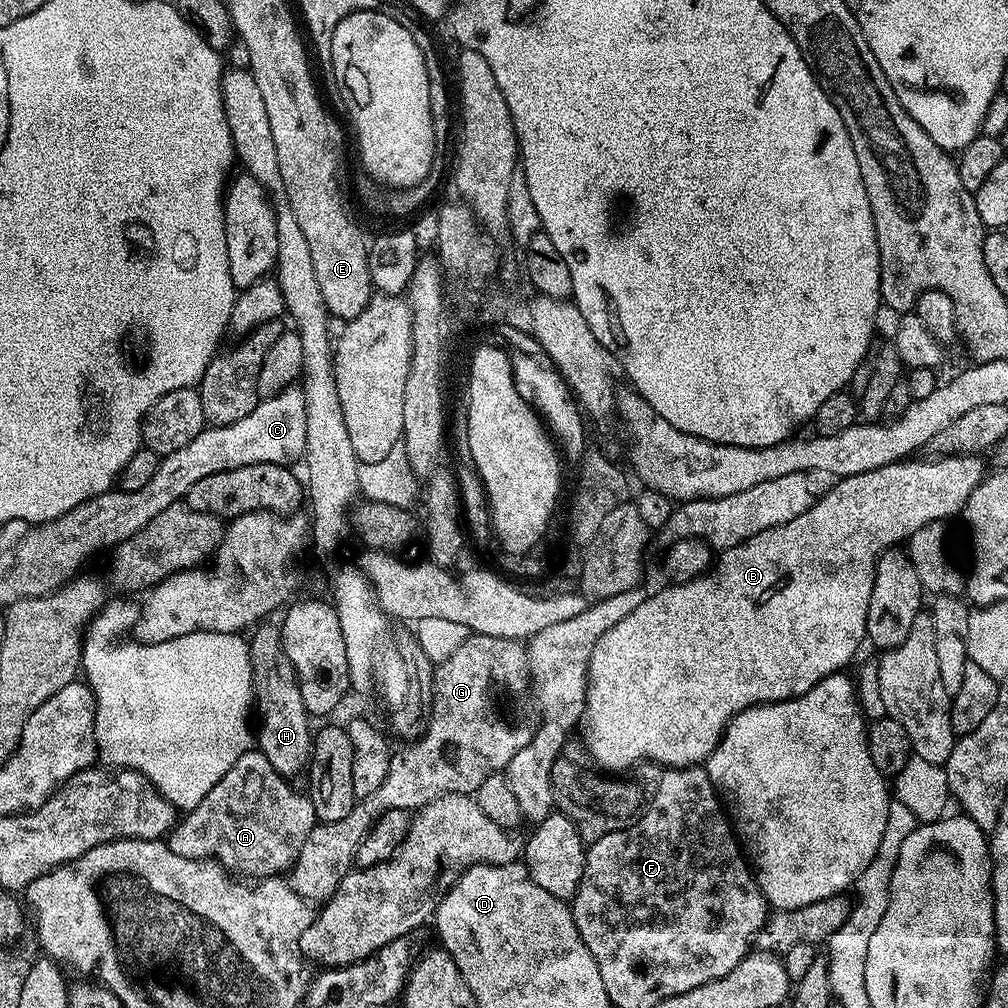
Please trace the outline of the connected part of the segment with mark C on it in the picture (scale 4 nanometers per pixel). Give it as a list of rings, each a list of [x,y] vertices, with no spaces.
[[[293,386],[286,388],[276,396],[265,397],[256,404],[251,414],[241,421],[231,423],[230,426],[208,426],[201,431],[193,442],[181,450],[176,450],[176,456],[170,454],[172,460],[166,456],[168,464],[162,459],[161,468],[156,466],[154,476],[164,484],[164,492],[160,496],[172,496],[168,488],[176,484],[176,496],[182,500],[188,493],[189,487],[202,478],[212,474],[224,473],[226,470],[240,469],[246,465],[282,464],[291,465],[292,461],[303,457],[307,449],[306,430],[308,429],[308,415],[306,414],[305,396],[303,389]]]

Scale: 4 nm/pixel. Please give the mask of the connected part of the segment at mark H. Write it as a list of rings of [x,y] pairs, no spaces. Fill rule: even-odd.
[[[264,622],[251,633],[252,683],[254,685],[254,704],[260,708],[260,732],[258,728],[258,748],[264,757],[285,778],[293,778],[307,769],[314,752],[314,728],[302,702],[302,690],[290,658],[282,646],[280,629],[272,622]],[[312,723],[312,724],[311,724]],[[260,740],[260,744],[259,744]]]

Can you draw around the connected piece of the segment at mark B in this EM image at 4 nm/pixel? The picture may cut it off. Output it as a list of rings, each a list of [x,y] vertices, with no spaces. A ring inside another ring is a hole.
[[[943,454],[935,457],[937,460],[916,460],[920,458],[909,458],[903,462],[897,462],[895,464],[887,464],[882,466],[878,470],[870,470],[866,474],[854,474],[853,476],[845,476],[837,479],[836,484],[824,497],[817,499],[804,514],[798,518],[794,518],[793,521],[788,521],[784,525],[776,525],[772,529],[762,530],[761,533],[754,534],[753,537],[746,541],[742,541],[738,545],[734,545],[733,548],[727,548],[719,553],[718,559],[715,561],[714,567],[707,574],[699,575],[695,579],[687,579],[685,582],[676,582],[673,588],[664,588],[657,596],[652,596],[649,600],[644,601],[642,604],[635,605],[628,612],[627,615],[623,615],[622,619],[617,621],[612,629],[603,636],[598,643],[594,646],[592,651],[592,660],[588,663],[588,679],[590,681],[588,685],[588,694],[582,705],[582,713],[584,712],[584,744],[588,747],[588,752],[601,764],[599,767],[604,770],[620,770],[616,768],[628,768],[631,764],[636,764],[639,760],[653,760],[656,764],[664,764],[665,769],[670,768],[691,768],[693,766],[700,766],[707,761],[711,756],[712,751],[718,747],[721,740],[724,739],[724,731],[731,724],[732,720],[740,712],[745,712],[748,708],[755,708],[758,704],[777,704],[779,700],[793,700],[798,698],[802,694],[806,694],[810,690],[814,690],[814,686],[818,686],[818,682],[822,682],[826,677],[833,676],[836,672],[844,672],[847,669],[847,664],[851,662],[856,656],[856,651],[860,648],[860,643],[865,643],[868,631],[866,630],[866,614],[870,610],[870,594],[874,590],[874,578],[876,577],[876,564],[879,563],[881,556],[885,555],[895,544],[903,545],[907,540],[918,530],[922,530],[922,526],[927,524],[935,524],[937,522],[947,521],[947,516],[959,517],[963,513],[964,507],[968,505],[968,499],[970,494],[974,494],[974,490],[980,484],[980,481],[984,479],[986,475],[986,469],[984,464],[980,461],[981,457],[976,454],[957,454],[954,456],[946,456]]]

